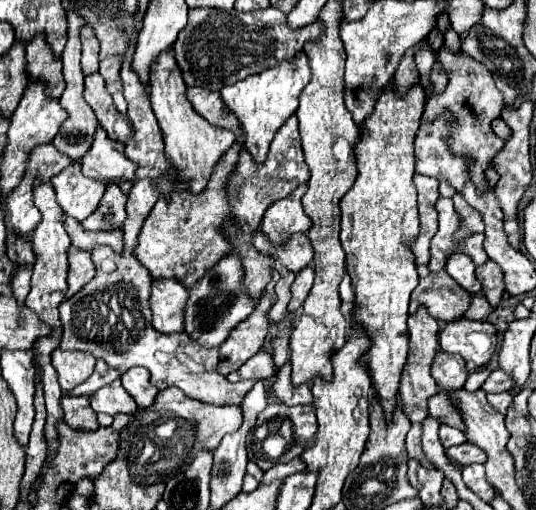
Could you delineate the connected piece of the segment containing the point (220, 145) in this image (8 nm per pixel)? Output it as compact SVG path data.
M172 50L158 56L150 70L150 102L164 136L164 152L168 164L172 170L176 170L176 184L186 184L192 194L204 192L218 160L236 142L234 132L210 126L200 114L194 112L186 98L186 84L174 62Z

